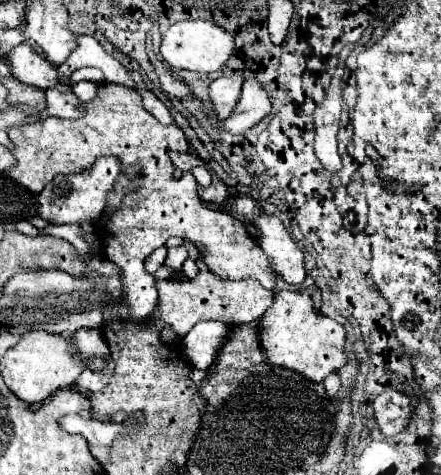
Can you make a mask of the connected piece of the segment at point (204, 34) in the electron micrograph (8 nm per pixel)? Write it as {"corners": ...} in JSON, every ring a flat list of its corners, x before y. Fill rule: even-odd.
{"corners":[[189,19,189,21,179,21,171,25,163,33,163,41,161,41,161,55,171,67,199,71,199,73,211,73,221,69,223,63,233,53,233,49,235,49,233,37,219,25,203,19]]}

